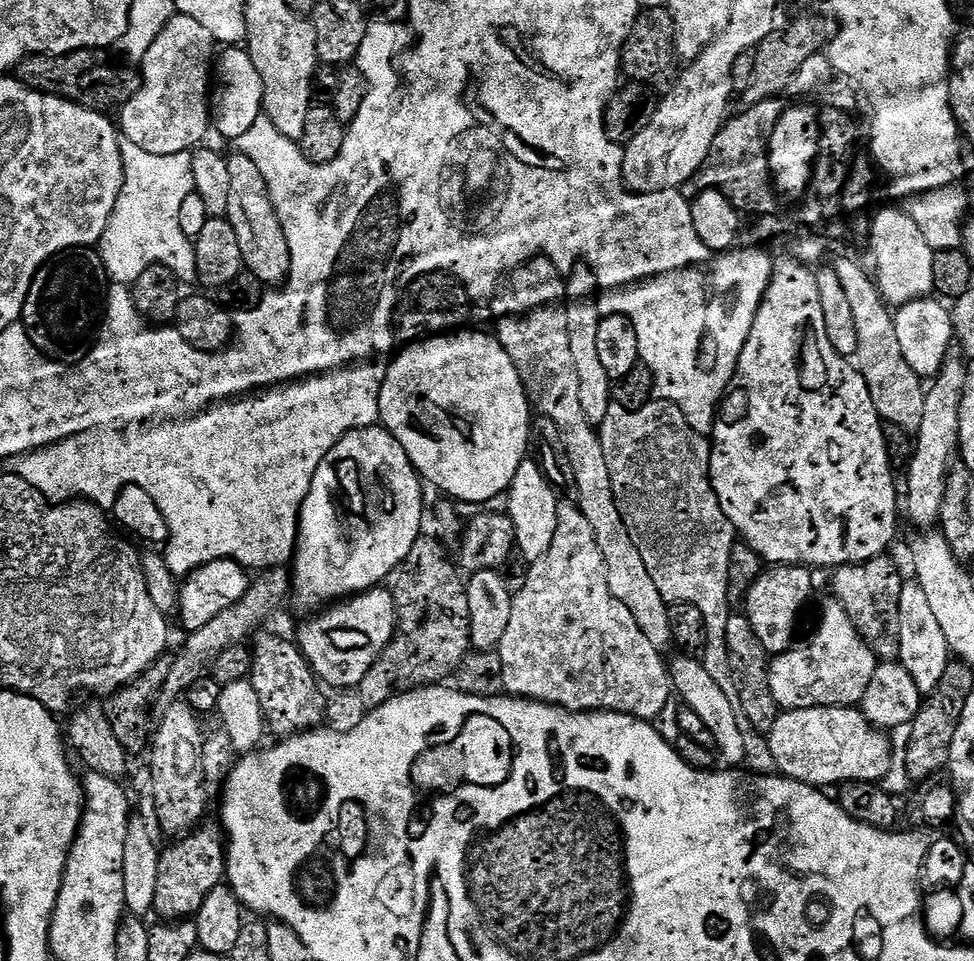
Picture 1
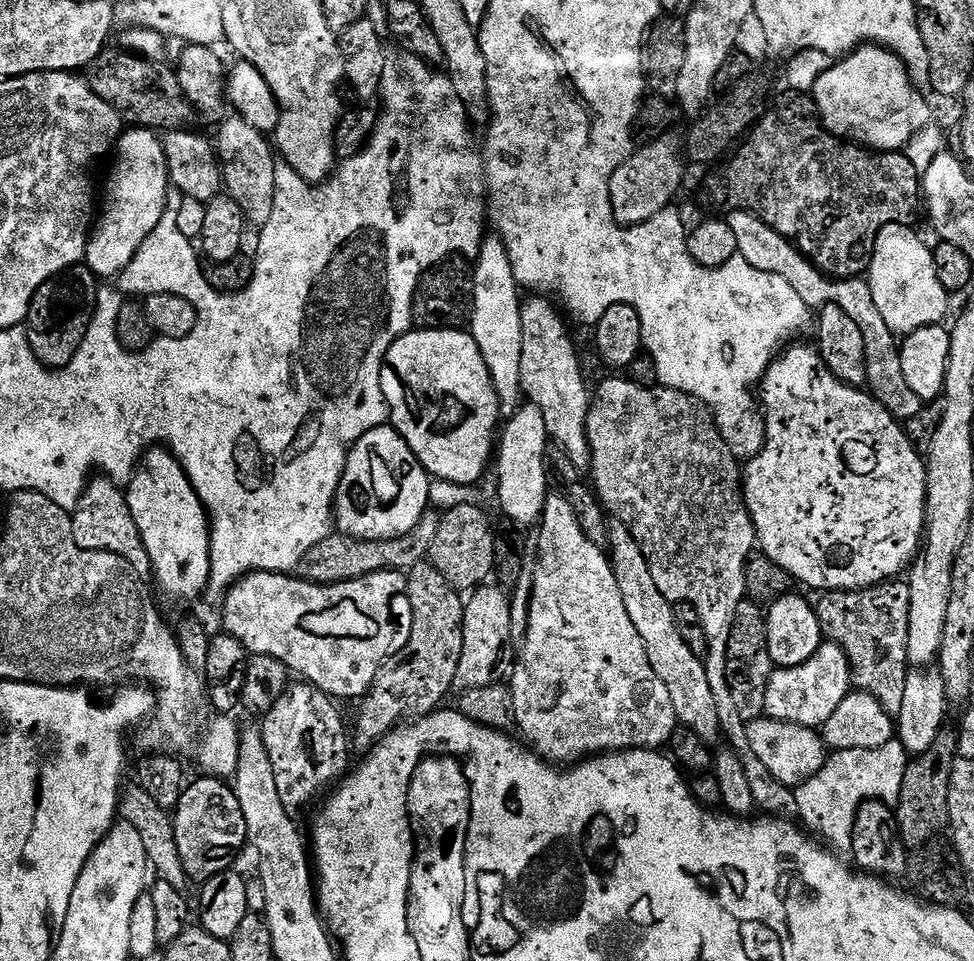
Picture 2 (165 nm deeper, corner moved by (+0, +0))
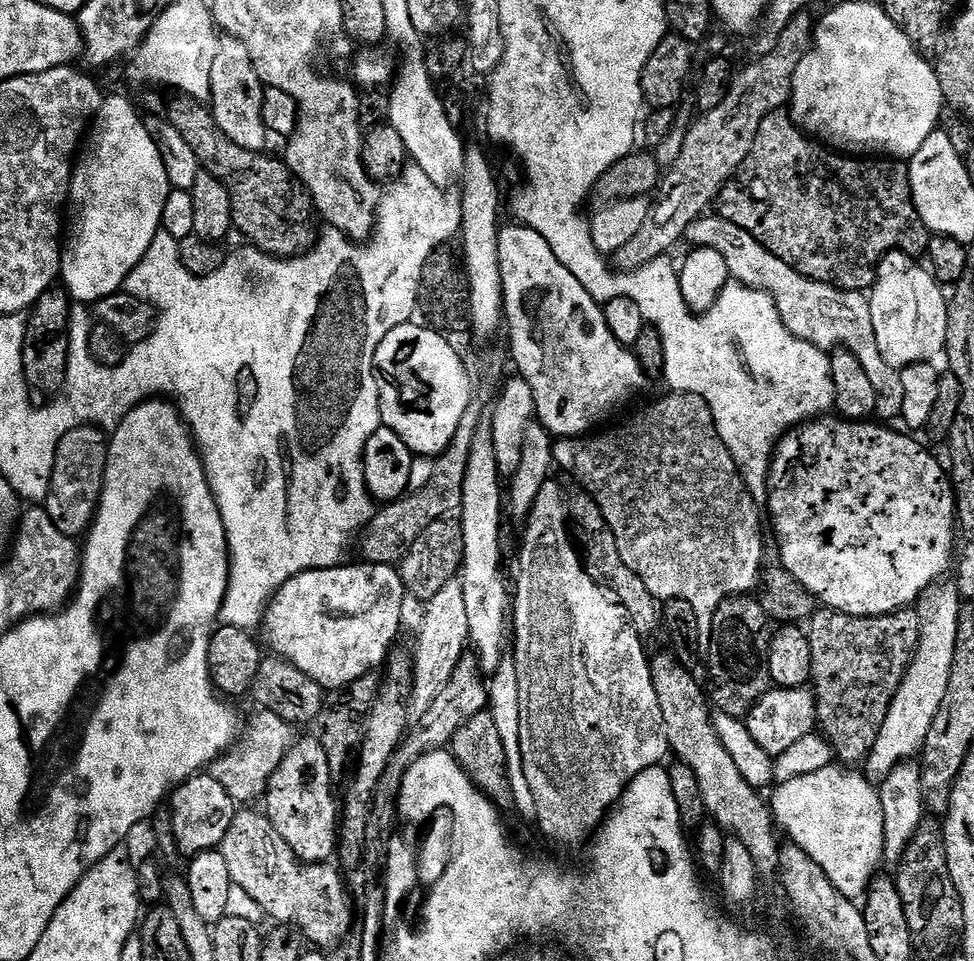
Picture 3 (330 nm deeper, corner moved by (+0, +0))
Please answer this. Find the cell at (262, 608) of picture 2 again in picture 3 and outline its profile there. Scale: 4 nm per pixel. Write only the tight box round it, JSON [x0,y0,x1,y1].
[263,562,406,690]

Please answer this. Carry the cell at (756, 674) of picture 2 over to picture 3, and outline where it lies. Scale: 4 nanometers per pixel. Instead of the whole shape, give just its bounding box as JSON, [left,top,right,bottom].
[706,595,773,718]

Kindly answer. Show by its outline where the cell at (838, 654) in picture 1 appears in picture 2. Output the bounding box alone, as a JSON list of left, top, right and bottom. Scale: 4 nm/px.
[764,642,853,729]

